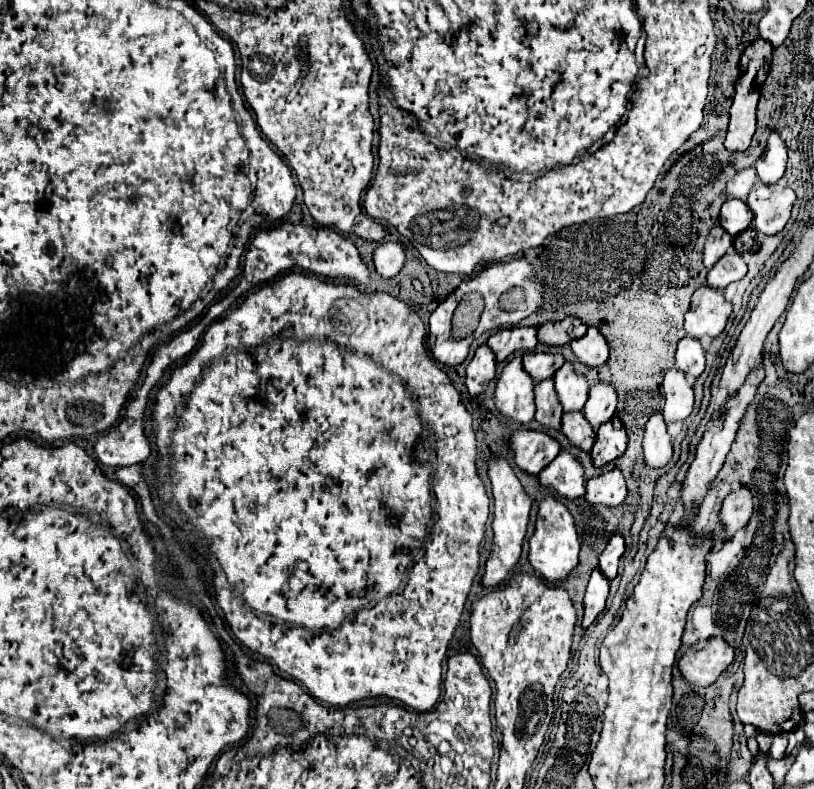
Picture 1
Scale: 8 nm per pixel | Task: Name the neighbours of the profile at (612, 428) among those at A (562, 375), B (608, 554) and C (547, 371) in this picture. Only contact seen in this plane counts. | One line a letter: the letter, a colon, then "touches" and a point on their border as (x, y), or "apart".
A: apart
B: apart
C: apart

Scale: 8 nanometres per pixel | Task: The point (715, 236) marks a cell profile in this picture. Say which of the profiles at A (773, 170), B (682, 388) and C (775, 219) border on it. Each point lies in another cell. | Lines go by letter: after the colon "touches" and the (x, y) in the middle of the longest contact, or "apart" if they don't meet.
A: apart
B: apart
C: apart

